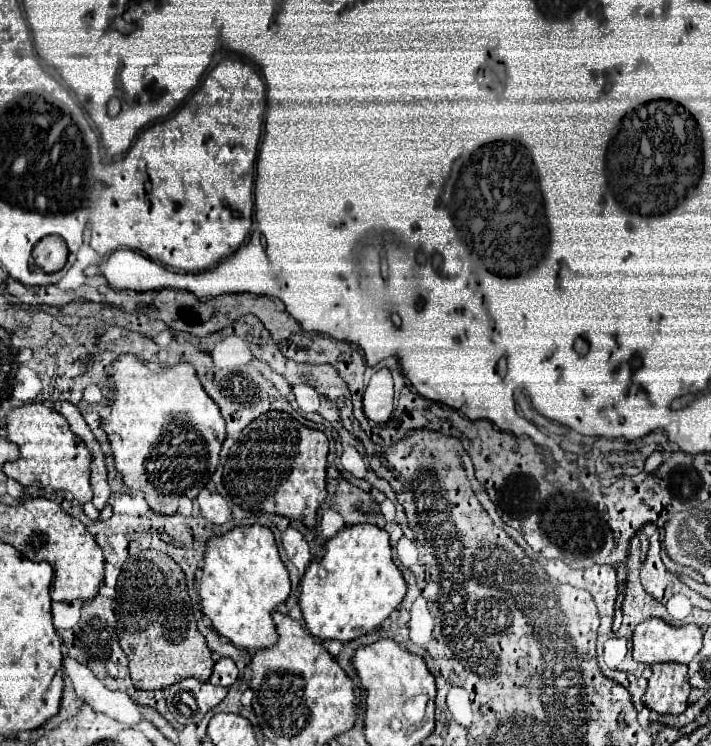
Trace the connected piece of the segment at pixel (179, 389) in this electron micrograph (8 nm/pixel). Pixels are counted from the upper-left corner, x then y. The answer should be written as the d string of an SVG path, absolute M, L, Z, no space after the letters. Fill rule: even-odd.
M120 355L112 363L110 377L114 383L114 395L110 399L110 415L102 419L102 427L110 441L114 467L122 475L122 481L128 489L144 493L144 499L152 511L172 515L178 509L180 497L186 495L194 499L216 471L218 453L226 437L226 423L220 415L220 409L202 389L190 363L178 363L174 367L152 371L134 355Z

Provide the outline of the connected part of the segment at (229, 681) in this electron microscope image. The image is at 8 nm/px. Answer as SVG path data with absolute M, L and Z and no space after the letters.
M222 657L214 663L214 671L212 671L212 677L210 677L210 683L212 685L220 685L220 687L230 687L234 685L238 679L238 669L236 669L236 663L228 657Z

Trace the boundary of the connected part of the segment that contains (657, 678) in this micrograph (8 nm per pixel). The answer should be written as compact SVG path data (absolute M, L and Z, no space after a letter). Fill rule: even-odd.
M678 663L652 665L652 677L644 693L644 705L660 715L680 715L688 707L688 667Z

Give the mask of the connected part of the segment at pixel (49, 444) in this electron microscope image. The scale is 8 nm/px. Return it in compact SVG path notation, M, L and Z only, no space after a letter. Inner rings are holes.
M28 403L12 409L6 417L6 437L20 447L20 457L2 465L6 477L16 479L20 485L50 487L56 491L68 491L78 503L92 499L90 489L90 451L84 443L76 441L68 421L58 413L50 411L42 403Z

